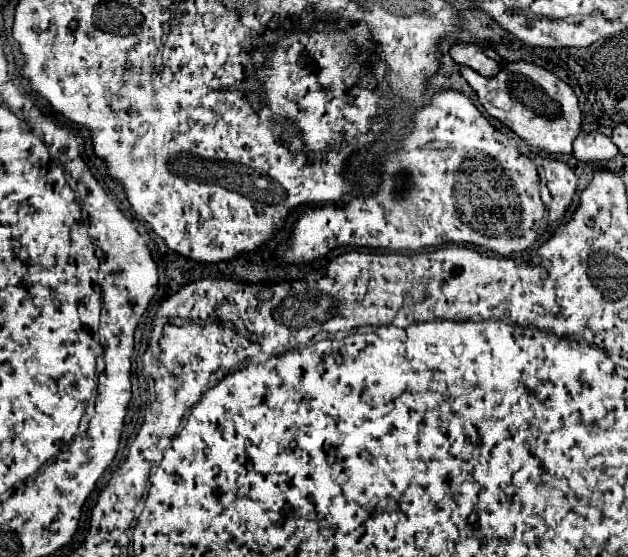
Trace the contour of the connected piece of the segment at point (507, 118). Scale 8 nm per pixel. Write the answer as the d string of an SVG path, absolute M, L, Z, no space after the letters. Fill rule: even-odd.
M508 63L508 67L502 69L492 79L486 79L476 71L470 71L470 67L460 67L460 73L468 81L468 85L476 91L484 109L492 117L502 121L506 127L510 127L526 145L546 153L560 153L560 155L572 153L572 141L578 137L582 129L582 113L570 85L560 81L554 73L530 63ZM494 91L504 91L512 99L510 111L502 111L490 101L490 93Z

